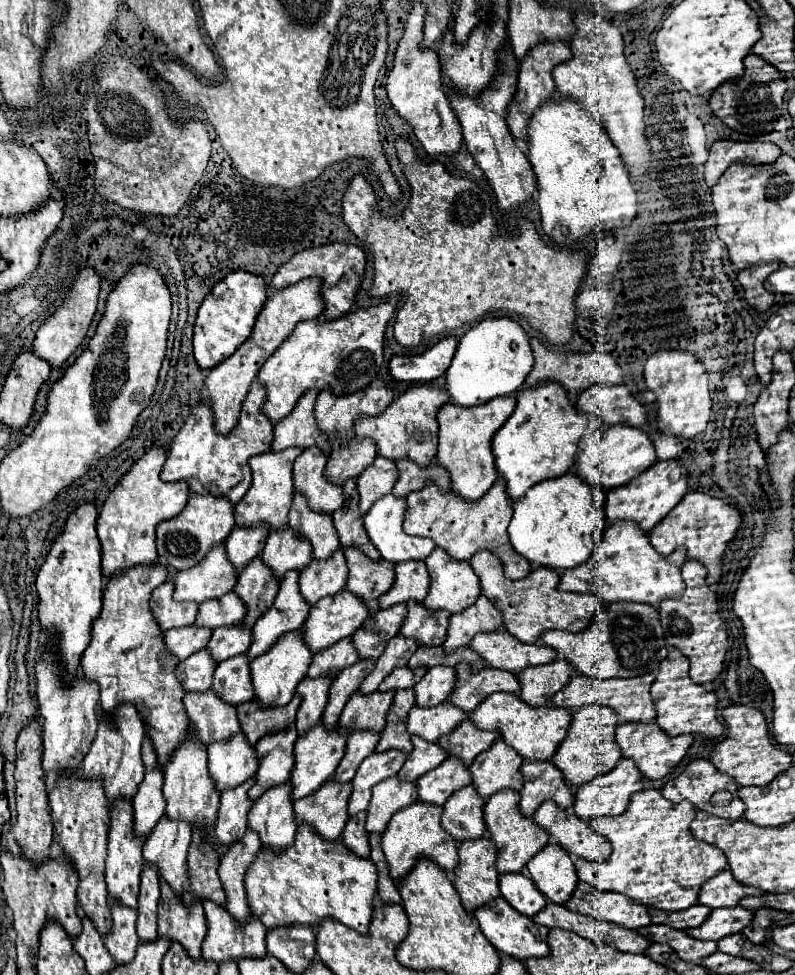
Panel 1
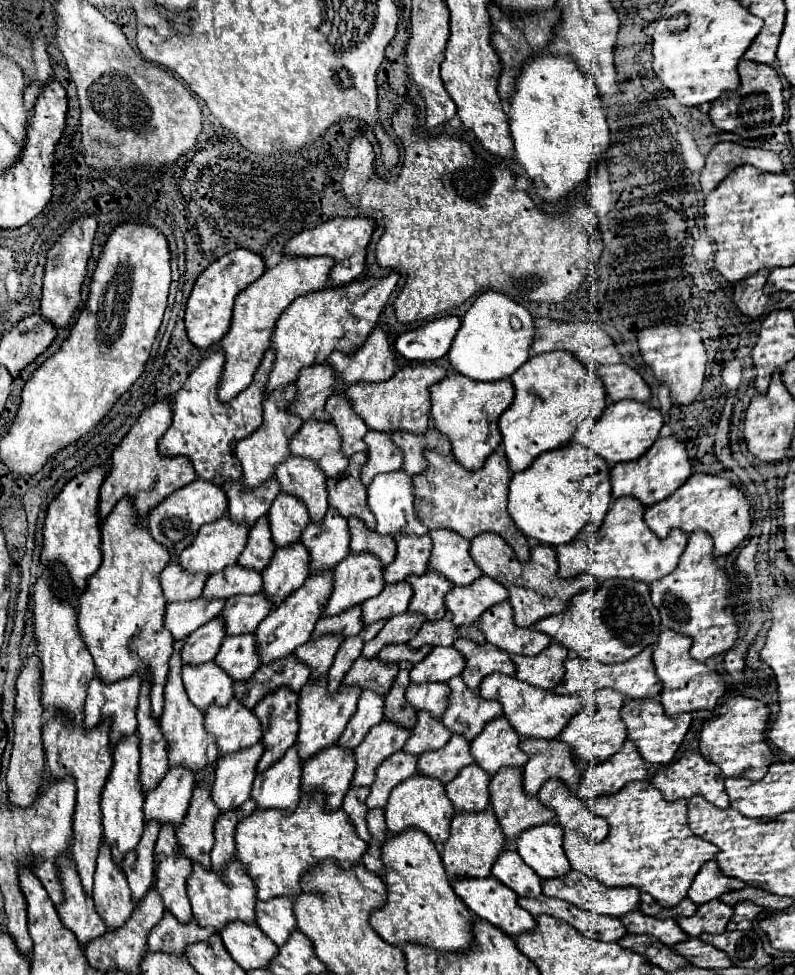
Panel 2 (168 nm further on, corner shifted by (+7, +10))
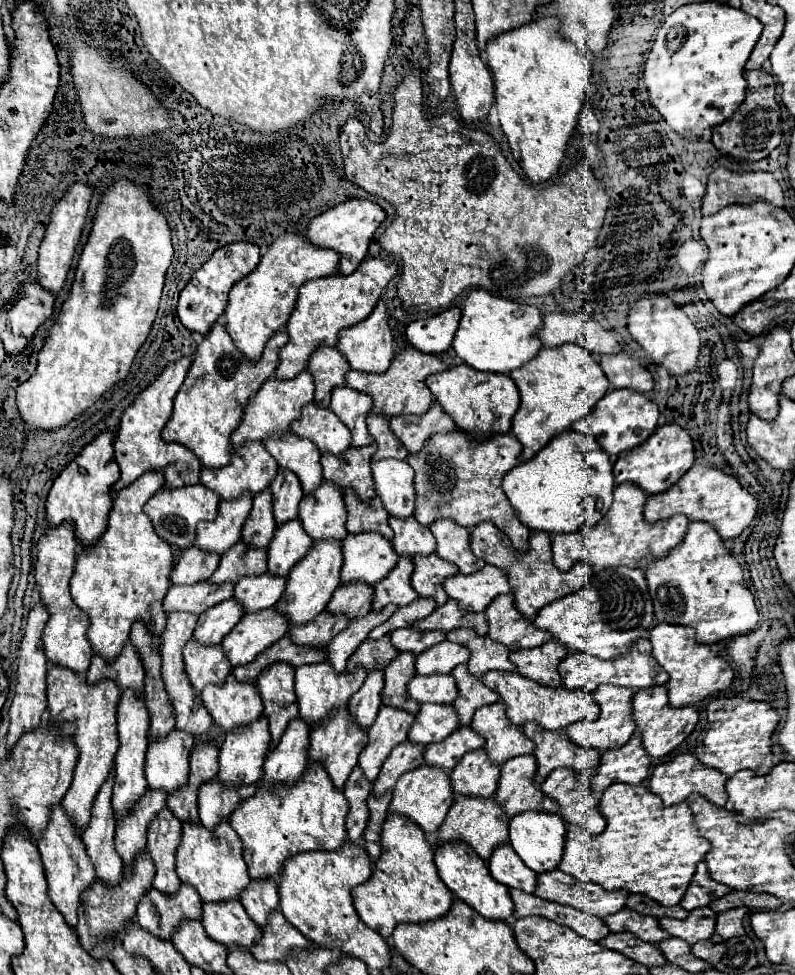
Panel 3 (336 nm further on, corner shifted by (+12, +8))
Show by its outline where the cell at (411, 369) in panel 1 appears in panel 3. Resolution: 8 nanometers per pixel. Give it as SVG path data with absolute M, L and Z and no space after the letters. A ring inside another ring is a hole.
M448 308L440 314L416 320L406 328L406 340L426 354L446 352L452 344L452 338L458 330L460 308Z

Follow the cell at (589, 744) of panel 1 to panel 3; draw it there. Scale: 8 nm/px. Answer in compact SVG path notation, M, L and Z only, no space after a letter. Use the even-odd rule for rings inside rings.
M602 684L596 688L594 692L594 698L596 702L600 704L600 718L596 722L574 722L570 724L564 732L566 736L572 740L572 742L578 742L578 744L584 744L584 746L590 746L590 748L600 748L602 752L604 750L612 750L612 748L620 748L624 746L632 734L634 734L634 718L632 718L632 696L634 696L634 690L630 688L624 688L624 686L614 686L614 684Z

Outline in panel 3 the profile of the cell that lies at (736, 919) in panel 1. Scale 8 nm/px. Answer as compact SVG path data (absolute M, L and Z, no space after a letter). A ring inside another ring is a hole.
M696 908L684 920L660 918L658 922L670 936L682 938L690 946L694 946L696 942L708 940L712 936L714 920L716 920L716 912L712 912L710 908Z

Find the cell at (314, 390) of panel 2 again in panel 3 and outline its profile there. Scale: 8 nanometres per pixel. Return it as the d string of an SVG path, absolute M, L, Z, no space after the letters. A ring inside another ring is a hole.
M320 346L308 362L308 372L314 376L316 384L314 402L320 406L330 406L330 394L336 386L344 386L344 376L348 370L350 364L338 348Z

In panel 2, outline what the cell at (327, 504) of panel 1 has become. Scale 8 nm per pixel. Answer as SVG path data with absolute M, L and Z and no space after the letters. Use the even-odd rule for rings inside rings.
M305 422L289 444L291 454L313 460L325 478L337 478L347 460L339 454L339 434L331 422Z

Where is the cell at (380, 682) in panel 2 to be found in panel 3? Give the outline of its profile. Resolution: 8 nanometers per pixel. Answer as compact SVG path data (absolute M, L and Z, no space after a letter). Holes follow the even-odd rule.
M382 636L380 640L364 640L356 652L348 658L346 670L354 670L358 664L366 666L368 670L384 670L386 664L398 656L398 650L392 646L390 636Z

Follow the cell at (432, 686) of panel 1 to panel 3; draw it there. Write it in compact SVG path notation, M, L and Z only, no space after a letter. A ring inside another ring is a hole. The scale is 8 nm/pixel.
M444 640L416 656L416 672L418 674L450 674L454 666L468 662L468 658L470 658L470 652L466 646Z

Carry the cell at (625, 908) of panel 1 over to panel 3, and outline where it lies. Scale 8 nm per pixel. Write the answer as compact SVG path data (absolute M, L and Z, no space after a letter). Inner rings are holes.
M560 870L538 874L538 884L536 884L534 894L544 900L550 900L550 902L574 906L574 908L578 908L586 914L598 916L598 918L606 918L606 916L622 910L626 904L626 898L628 898L628 894L624 890L608 892L600 884L574 880Z

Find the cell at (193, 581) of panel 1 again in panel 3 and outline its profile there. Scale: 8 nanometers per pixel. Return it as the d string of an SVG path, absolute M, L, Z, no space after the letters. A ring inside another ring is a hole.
M244 492L234 500L220 500L216 519L198 523L194 544L202 550L224 554L238 542L250 508L252 508L250 492Z

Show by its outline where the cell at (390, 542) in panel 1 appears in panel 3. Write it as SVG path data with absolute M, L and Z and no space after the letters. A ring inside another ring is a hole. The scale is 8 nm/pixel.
M374 460L372 474L376 482L376 494L382 498L390 516L408 518L414 512L414 472L406 460Z

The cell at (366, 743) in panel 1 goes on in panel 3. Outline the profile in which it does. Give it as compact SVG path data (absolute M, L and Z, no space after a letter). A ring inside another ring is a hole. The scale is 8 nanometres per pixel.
M370 670L362 688L348 700L348 708L352 718L362 726L370 728L376 720L378 708L380 708L380 692L384 688L384 672L382 670Z

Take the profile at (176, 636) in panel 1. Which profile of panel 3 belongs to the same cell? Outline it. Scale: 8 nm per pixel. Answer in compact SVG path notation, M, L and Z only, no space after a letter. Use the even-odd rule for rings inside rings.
M208 580L196 582L196 584L172 584L166 598L164 598L164 610L168 612L190 612L190 614L202 614L210 606L228 600L234 596L234 584L212 584Z

